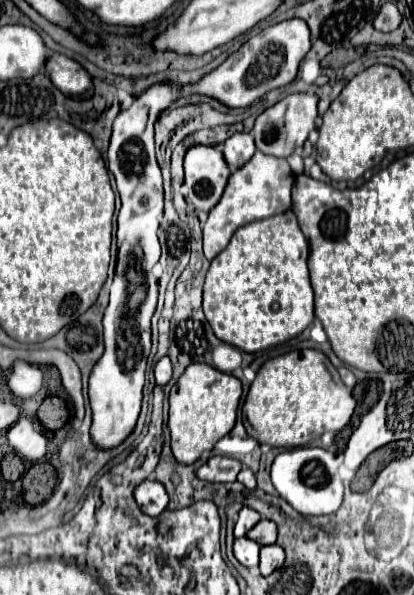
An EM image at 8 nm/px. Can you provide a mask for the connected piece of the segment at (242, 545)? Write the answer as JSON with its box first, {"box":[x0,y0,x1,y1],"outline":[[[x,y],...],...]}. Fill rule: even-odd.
{"box":[233,537,259,567],"outline":[[[241,537],[241,539],[235,539],[233,541],[233,555],[235,559],[245,565],[245,567],[257,567],[259,563],[259,543],[253,543],[251,539],[247,537]]]}

